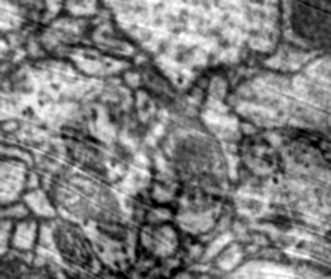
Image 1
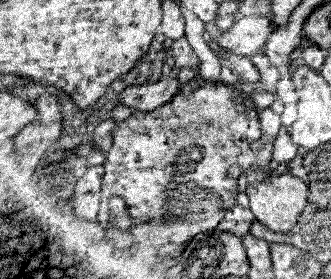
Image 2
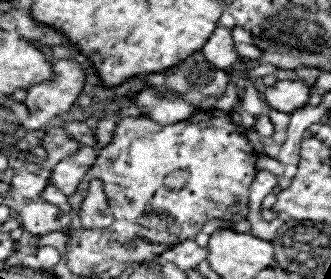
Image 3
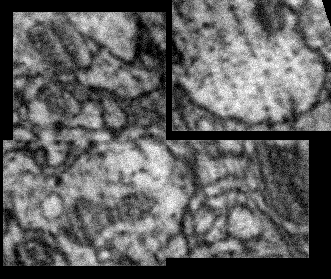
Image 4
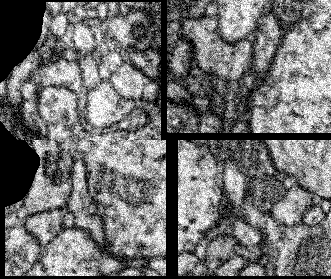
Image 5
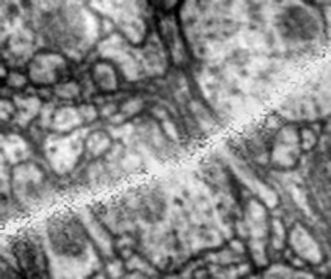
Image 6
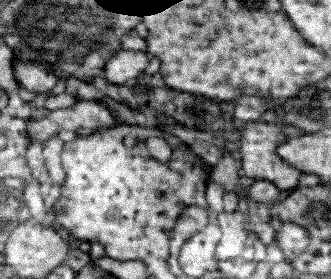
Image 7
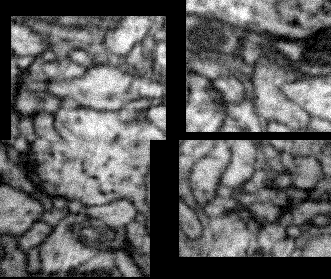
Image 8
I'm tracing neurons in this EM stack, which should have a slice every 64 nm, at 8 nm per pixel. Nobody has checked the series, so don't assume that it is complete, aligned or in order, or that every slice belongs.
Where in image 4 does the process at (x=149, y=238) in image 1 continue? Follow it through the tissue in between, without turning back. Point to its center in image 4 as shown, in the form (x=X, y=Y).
(x=20, y=139)

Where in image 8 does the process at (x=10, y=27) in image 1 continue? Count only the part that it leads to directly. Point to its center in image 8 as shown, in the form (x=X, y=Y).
(x=21, y=42)

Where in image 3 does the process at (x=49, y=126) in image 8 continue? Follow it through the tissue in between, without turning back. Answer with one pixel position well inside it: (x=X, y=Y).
(x=266, y=163)

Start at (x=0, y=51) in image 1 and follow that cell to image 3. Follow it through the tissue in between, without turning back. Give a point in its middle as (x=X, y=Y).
(x=262, y=126)

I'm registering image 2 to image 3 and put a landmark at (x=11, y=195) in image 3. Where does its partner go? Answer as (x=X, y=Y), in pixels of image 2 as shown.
(x=65, y=261)

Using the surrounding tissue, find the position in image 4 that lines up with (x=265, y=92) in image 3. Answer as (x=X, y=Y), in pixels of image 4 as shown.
(x=233, y=202)

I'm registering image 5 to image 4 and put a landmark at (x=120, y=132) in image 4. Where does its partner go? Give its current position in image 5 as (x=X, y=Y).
(x=174, y=88)

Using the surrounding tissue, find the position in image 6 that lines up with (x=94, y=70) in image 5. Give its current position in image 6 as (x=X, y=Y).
(x=37, y=131)

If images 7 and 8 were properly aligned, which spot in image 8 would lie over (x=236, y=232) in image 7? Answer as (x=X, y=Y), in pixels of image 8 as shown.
(x=244, y=155)

